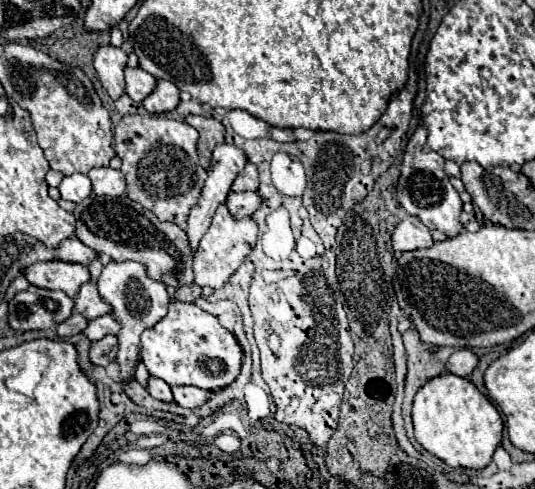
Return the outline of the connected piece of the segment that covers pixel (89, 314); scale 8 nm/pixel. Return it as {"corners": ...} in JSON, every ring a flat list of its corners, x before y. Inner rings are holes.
{"corners":[[88,281,80,287,78,295,74,297,74,313,84,315,88,321,108,313,108,305,100,299,100,295,96,291,96,283]]}

